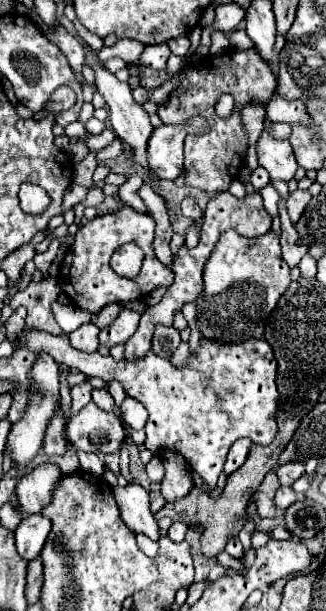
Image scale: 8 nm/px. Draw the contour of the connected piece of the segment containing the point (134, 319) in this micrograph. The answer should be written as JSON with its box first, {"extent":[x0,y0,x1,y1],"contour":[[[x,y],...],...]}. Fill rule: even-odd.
{"extent":[100,308,140,348],"contour":[[[122,308],[118,318],[110,326],[100,330],[100,344],[106,348],[112,348],[116,344],[124,344],[136,332],[138,320],[140,320],[140,312]]]}

